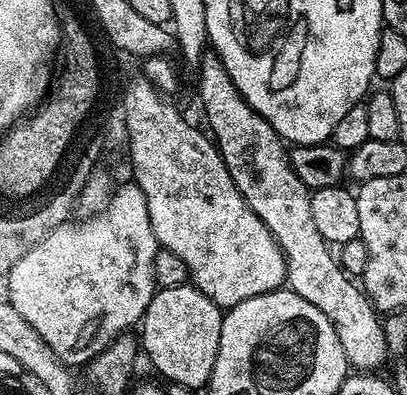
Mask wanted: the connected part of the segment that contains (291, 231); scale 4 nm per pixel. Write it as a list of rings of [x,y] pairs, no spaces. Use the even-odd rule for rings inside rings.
[[[204,53],[203,59],[199,61],[197,77],[199,77],[199,102],[203,105],[204,116],[207,117],[206,129],[213,135],[213,141],[219,148],[219,155],[225,160],[225,168],[229,168],[229,176],[233,184],[237,184],[249,208],[266,224],[273,240],[277,240],[283,259],[287,261],[286,285],[293,292],[297,292],[297,296],[309,300],[313,308],[325,312],[325,316],[337,332],[337,340],[341,340],[341,348],[347,357],[348,367],[359,372],[378,371],[380,369],[378,366],[382,367],[387,361],[383,323],[377,317],[377,311],[367,295],[356,283],[355,286],[351,283],[354,282],[352,275],[344,272],[332,247],[321,236],[321,232],[317,232],[317,224],[313,224],[313,211],[309,209],[310,193],[307,186],[301,184],[301,180],[297,180],[297,172],[293,172],[288,147],[279,137],[278,132],[241,96],[229,72],[225,72],[221,60],[215,53]]]

